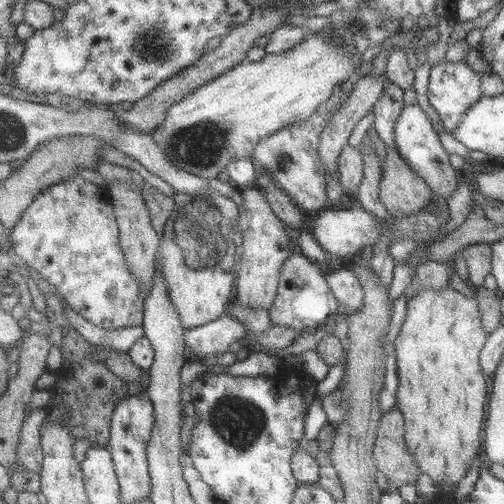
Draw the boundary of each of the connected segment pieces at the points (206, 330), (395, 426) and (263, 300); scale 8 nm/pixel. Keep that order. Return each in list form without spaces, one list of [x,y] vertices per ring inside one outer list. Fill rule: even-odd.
[[[226,312],[225,316],[217,320],[202,324],[197,328],[187,329],[185,338],[191,355],[203,361],[204,358],[213,358],[213,356],[229,352],[231,344],[242,343],[242,338],[248,333],[248,327],[243,322],[235,321]]]
[[[398,406],[383,414],[374,454],[378,470],[387,477],[391,491],[415,485],[422,474],[409,453],[406,432],[406,418]]]
[[[257,185],[241,189],[245,204],[240,207],[244,214],[244,223],[238,229],[242,234],[242,258],[237,264],[237,282],[235,297],[241,306],[270,310],[278,295],[281,269],[285,261],[293,254],[293,240],[289,226],[276,215],[269,204],[265,192]]]

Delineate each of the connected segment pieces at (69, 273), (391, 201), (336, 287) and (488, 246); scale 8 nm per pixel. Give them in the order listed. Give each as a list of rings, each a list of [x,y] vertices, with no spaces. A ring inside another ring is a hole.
[[[74,175],[44,190],[35,197],[11,231],[9,247],[20,260],[38,271],[41,278],[55,286],[55,291],[63,295],[65,303],[69,303],[93,324],[106,329],[141,326],[144,323],[146,299],[141,296],[141,284],[131,272],[121,247],[121,230],[109,194],[111,181],[105,181],[99,185]]]
[[[395,147],[387,148],[380,192],[383,204],[394,217],[411,216],[427,206],[432,207],[431,202],[435,198],[432,188],[429,187],[427,181],[409,166],[409,163],[403,159],[400,151]]]
[[[341,268],[333,272],[325,269],[325,277],[327,277],[327,281],[340,303],[347,307],[347,316],[351,312],[359,312],[363,308],[365,289],[353,269]]]
[[[485,242],[468,246],[463,251],[463,257],[468,267],[472,287],[481,291],[485,278],[492,274],[493,243]]]

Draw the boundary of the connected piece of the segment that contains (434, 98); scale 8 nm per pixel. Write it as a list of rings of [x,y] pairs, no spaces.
[[[466,59],[456,62],[441,61],[431,66],[428,86],[428,99],[433,109],[439,114],[445,130],[453,132],[461,123],[463,115],[469,112],[483,96],[482,72],[475,70]]]

